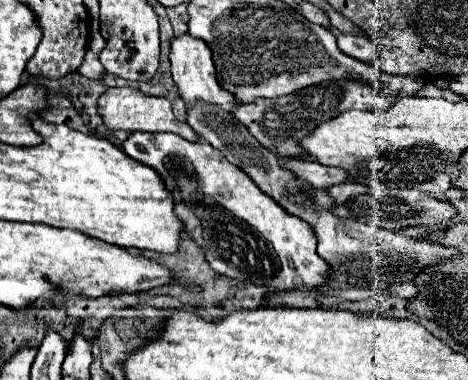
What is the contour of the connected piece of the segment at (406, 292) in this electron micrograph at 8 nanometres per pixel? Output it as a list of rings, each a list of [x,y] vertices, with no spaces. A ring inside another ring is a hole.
[[[405,282],[391,286],[391,293],[405,299],[415,297],[418,292],[419,289],[413,282]]]

